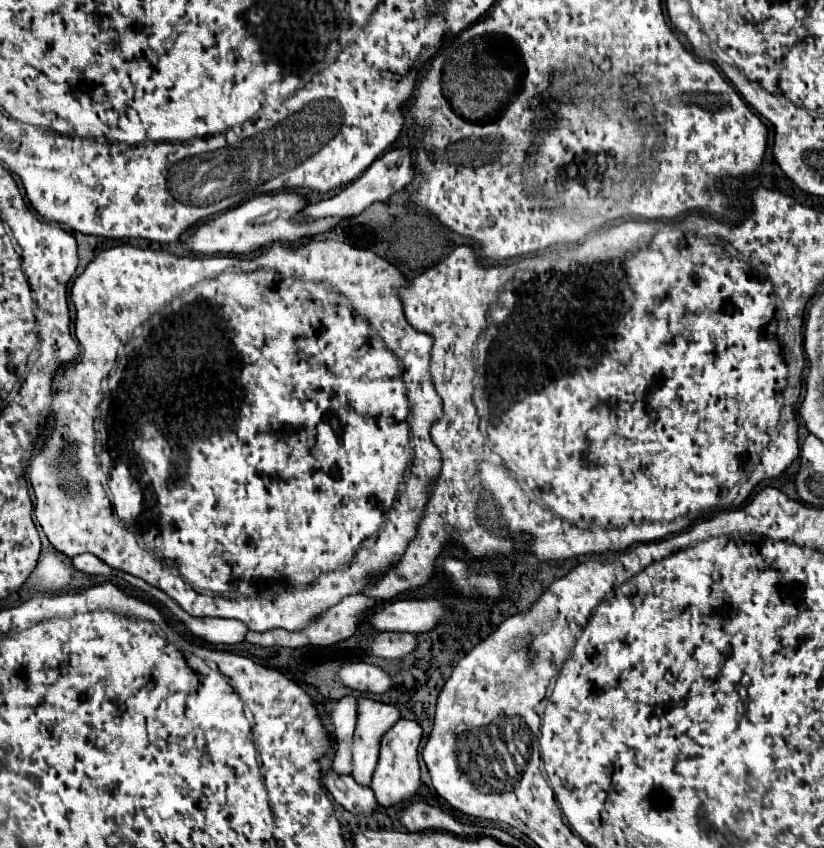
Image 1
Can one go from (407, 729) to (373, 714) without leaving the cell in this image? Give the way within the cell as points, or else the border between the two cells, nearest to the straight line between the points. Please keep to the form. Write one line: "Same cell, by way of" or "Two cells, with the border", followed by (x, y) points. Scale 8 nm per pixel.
Two cells, with the border (370, 787), (375, 768), (377, 767), (379, 761), (381, 740), (383, 739), (383, 736), (400, 719), (402, 719)

